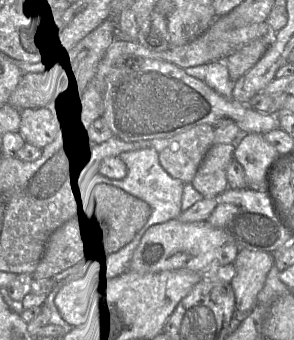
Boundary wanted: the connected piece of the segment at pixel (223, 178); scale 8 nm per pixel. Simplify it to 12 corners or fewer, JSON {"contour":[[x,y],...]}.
{"contour":[[214,144],[190,182],[204,198],[228,188],[233,144]]}

